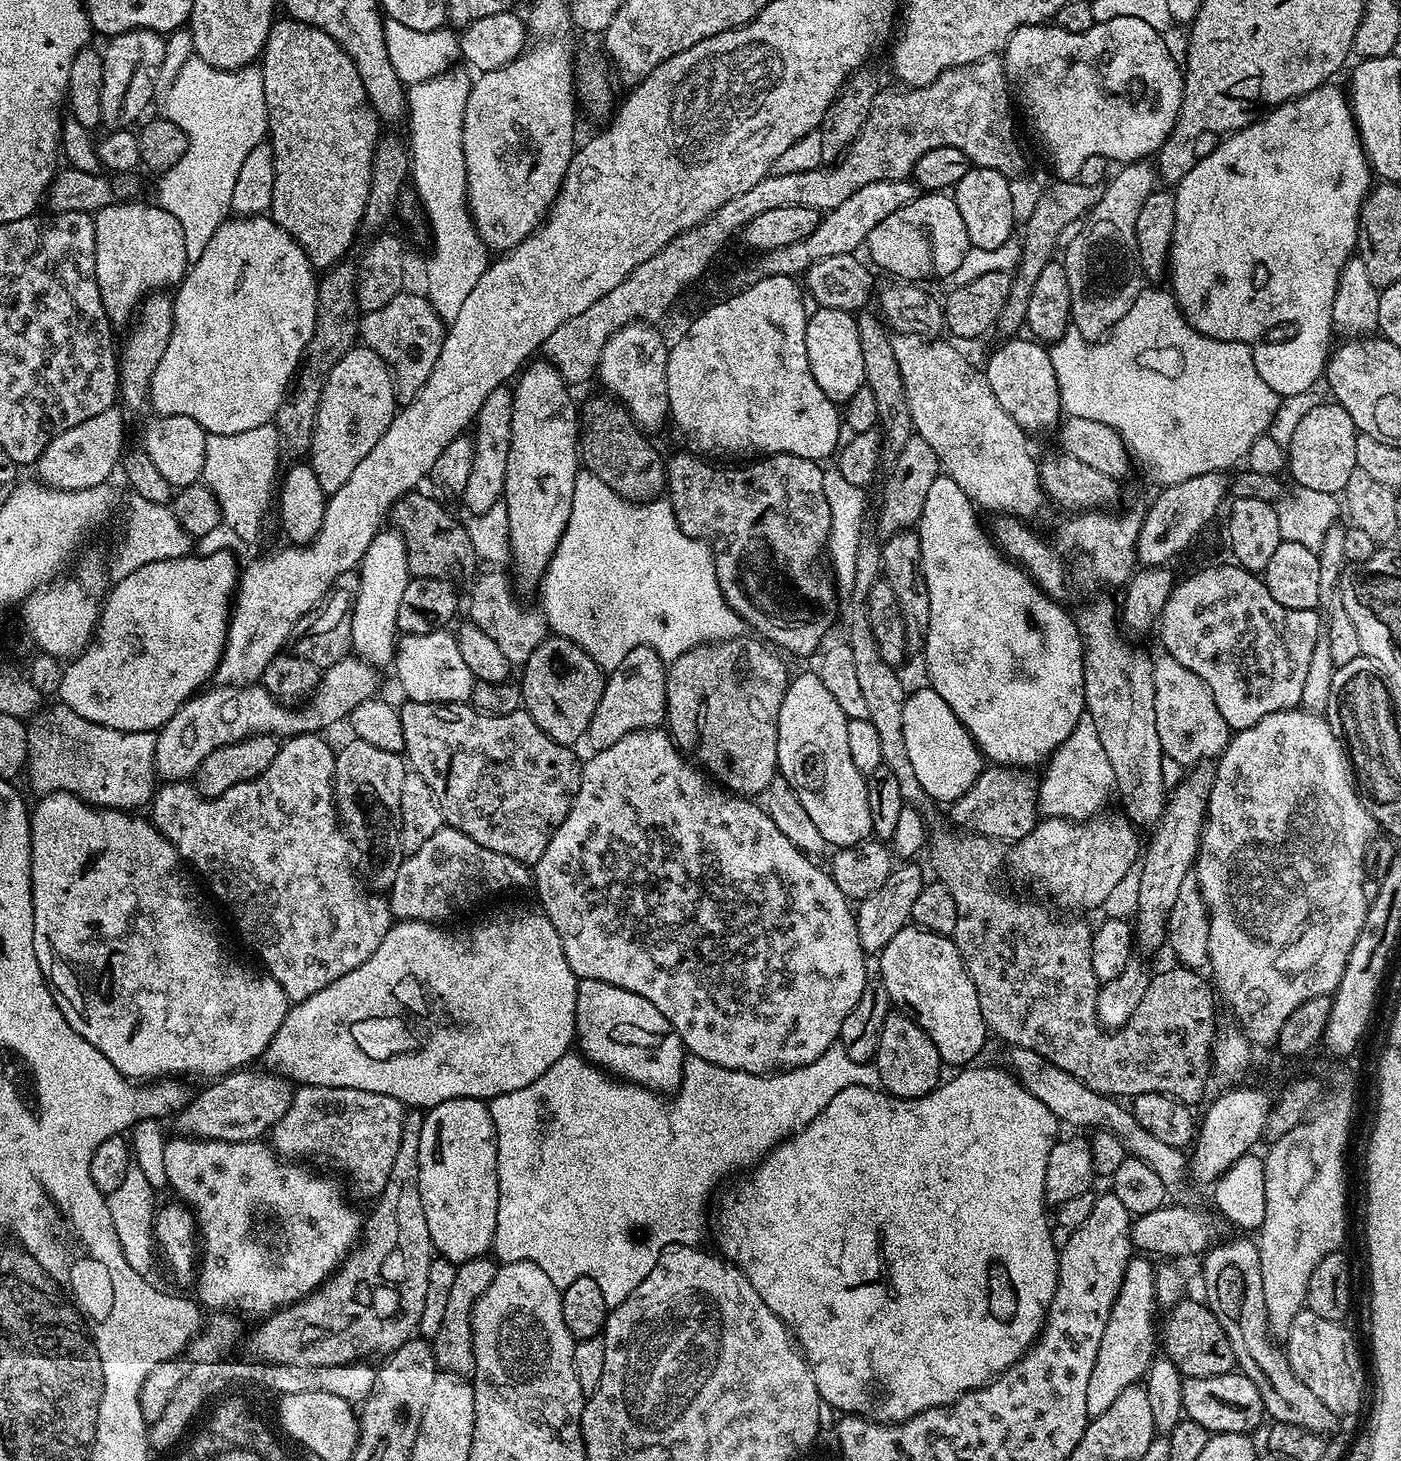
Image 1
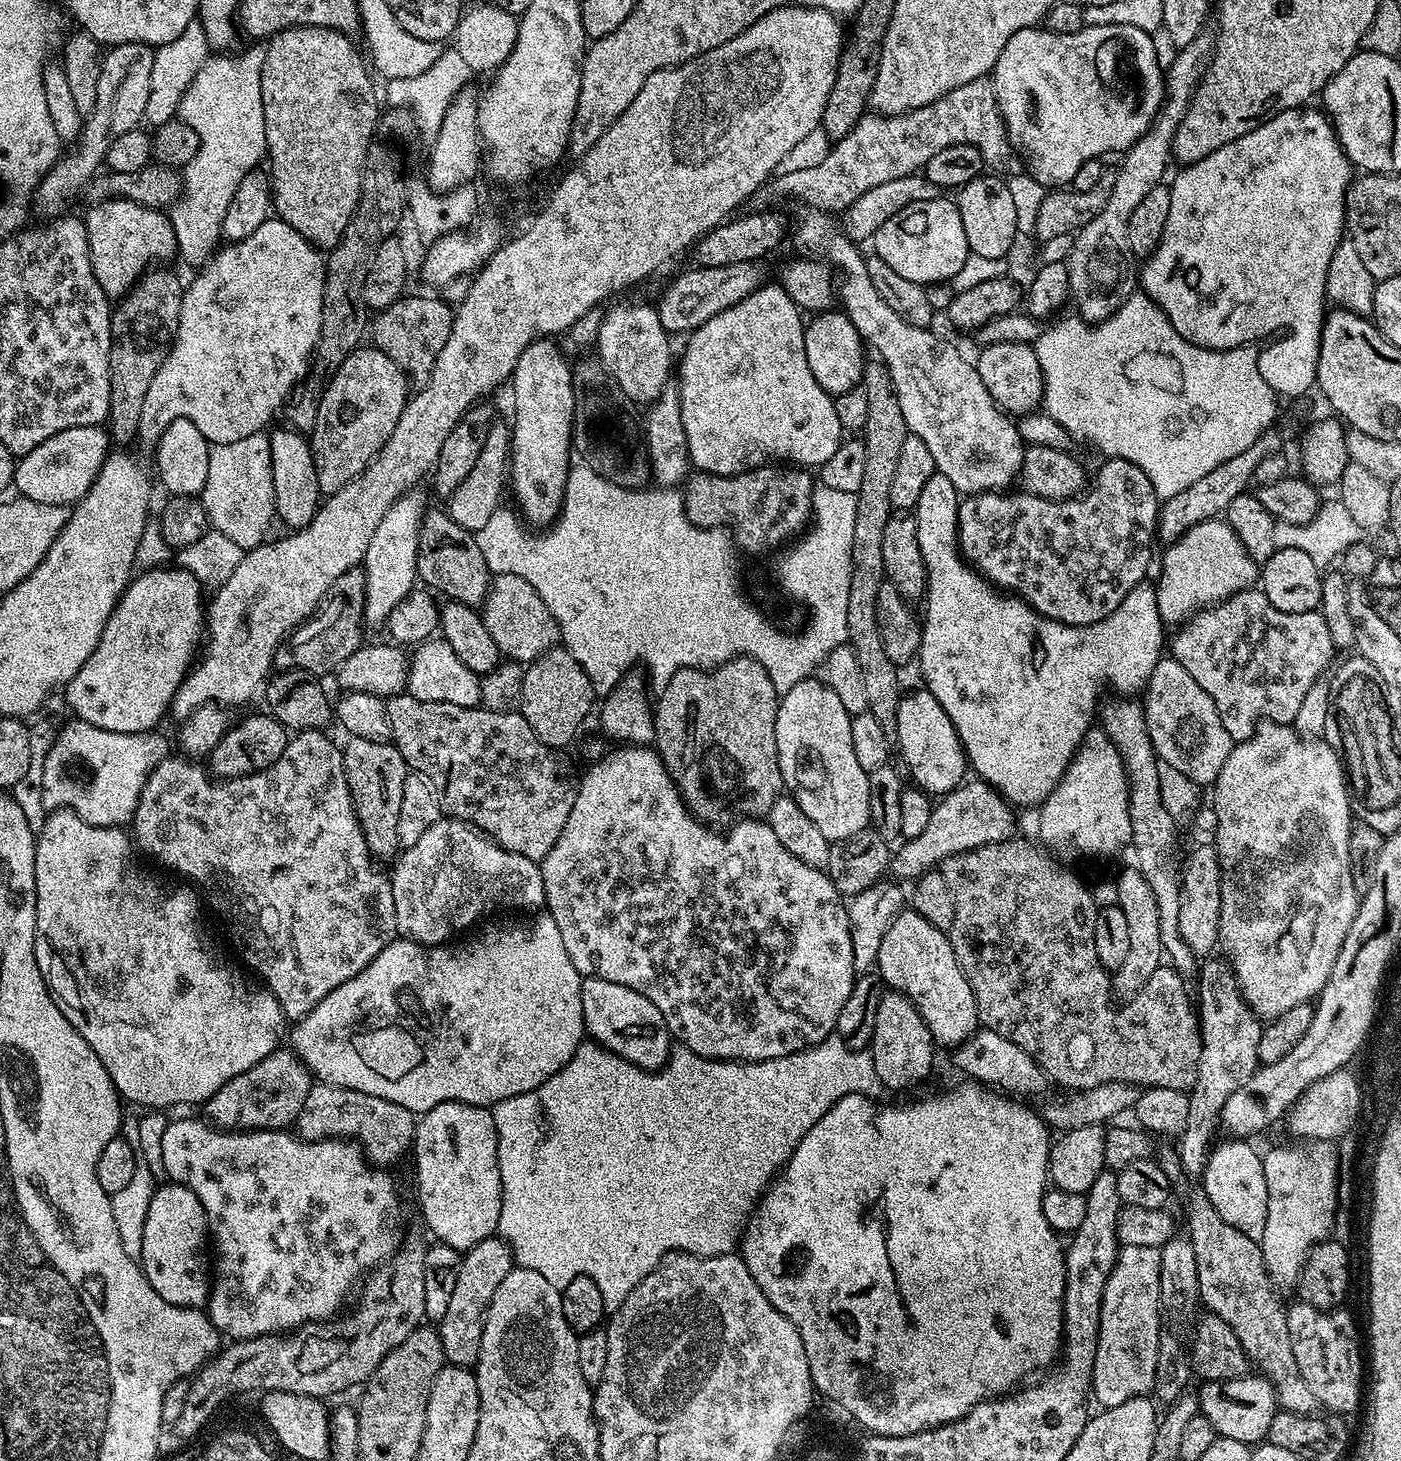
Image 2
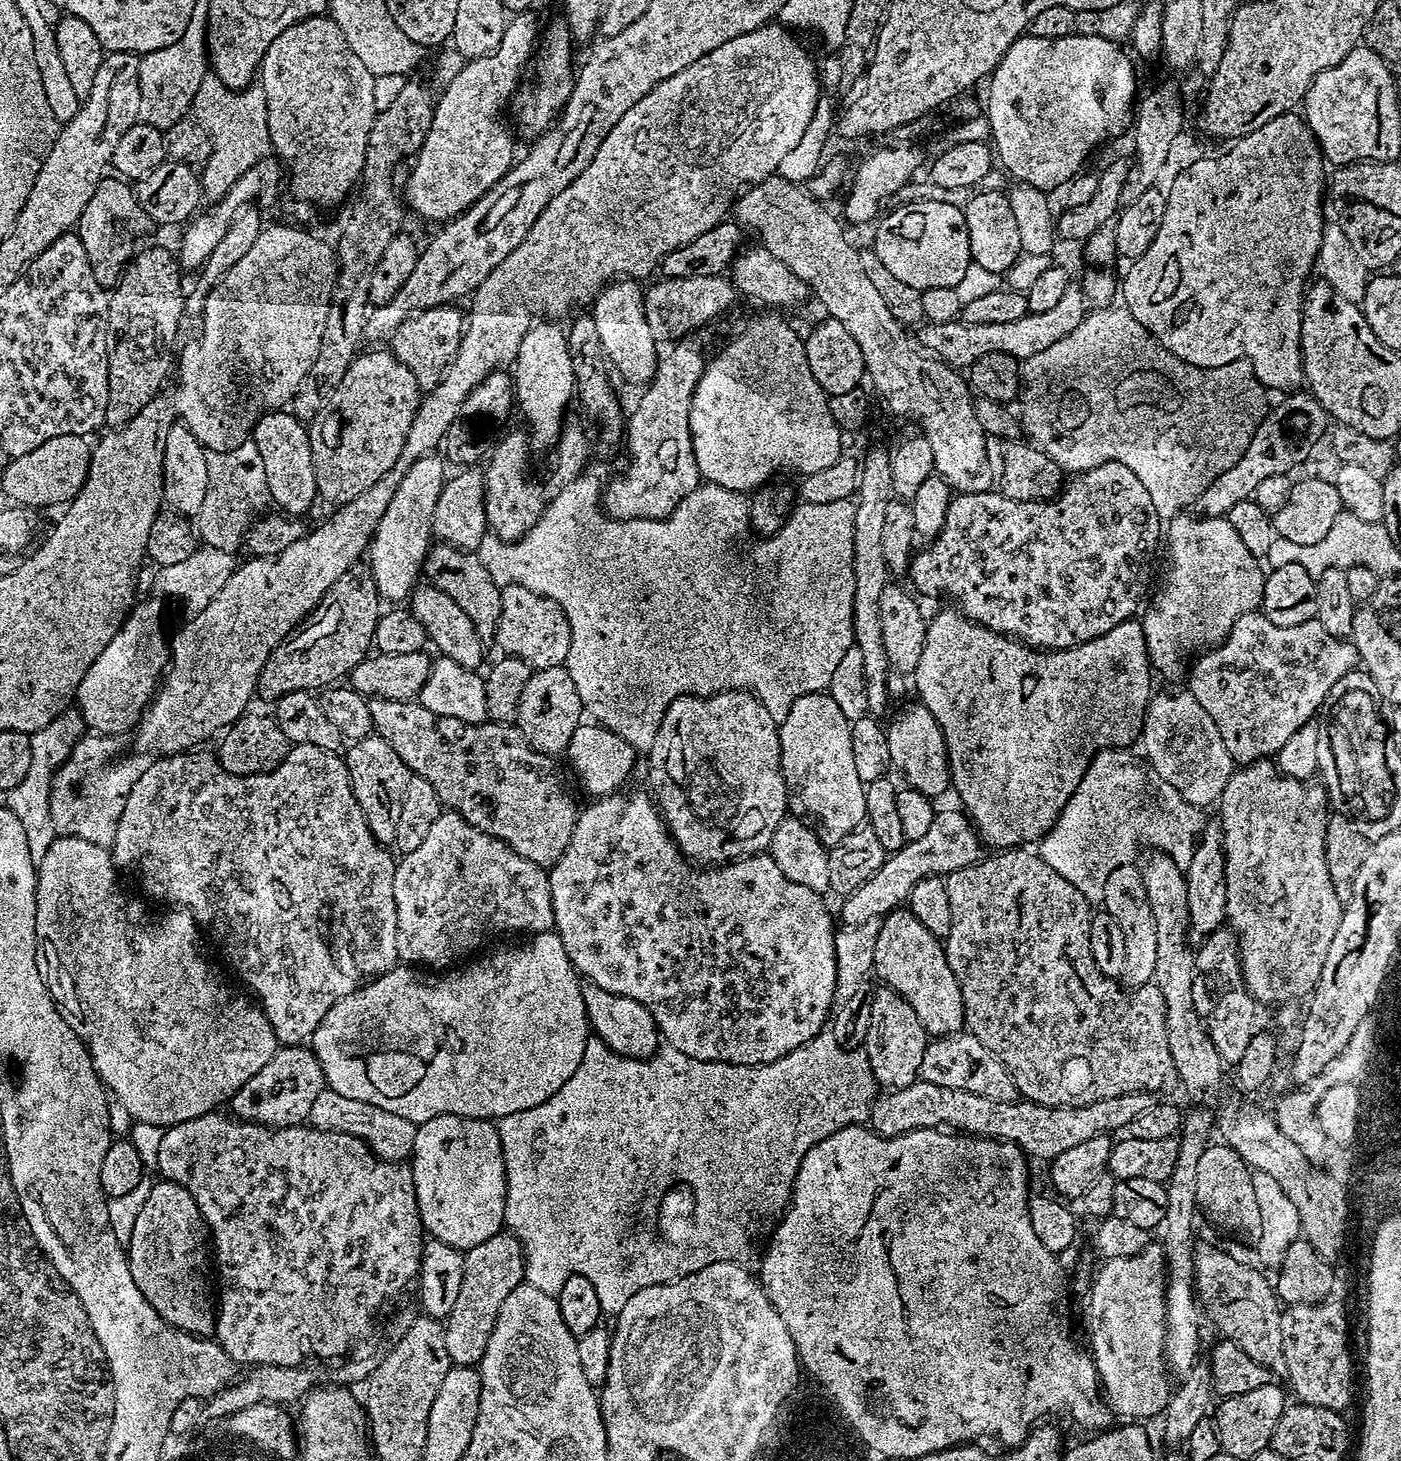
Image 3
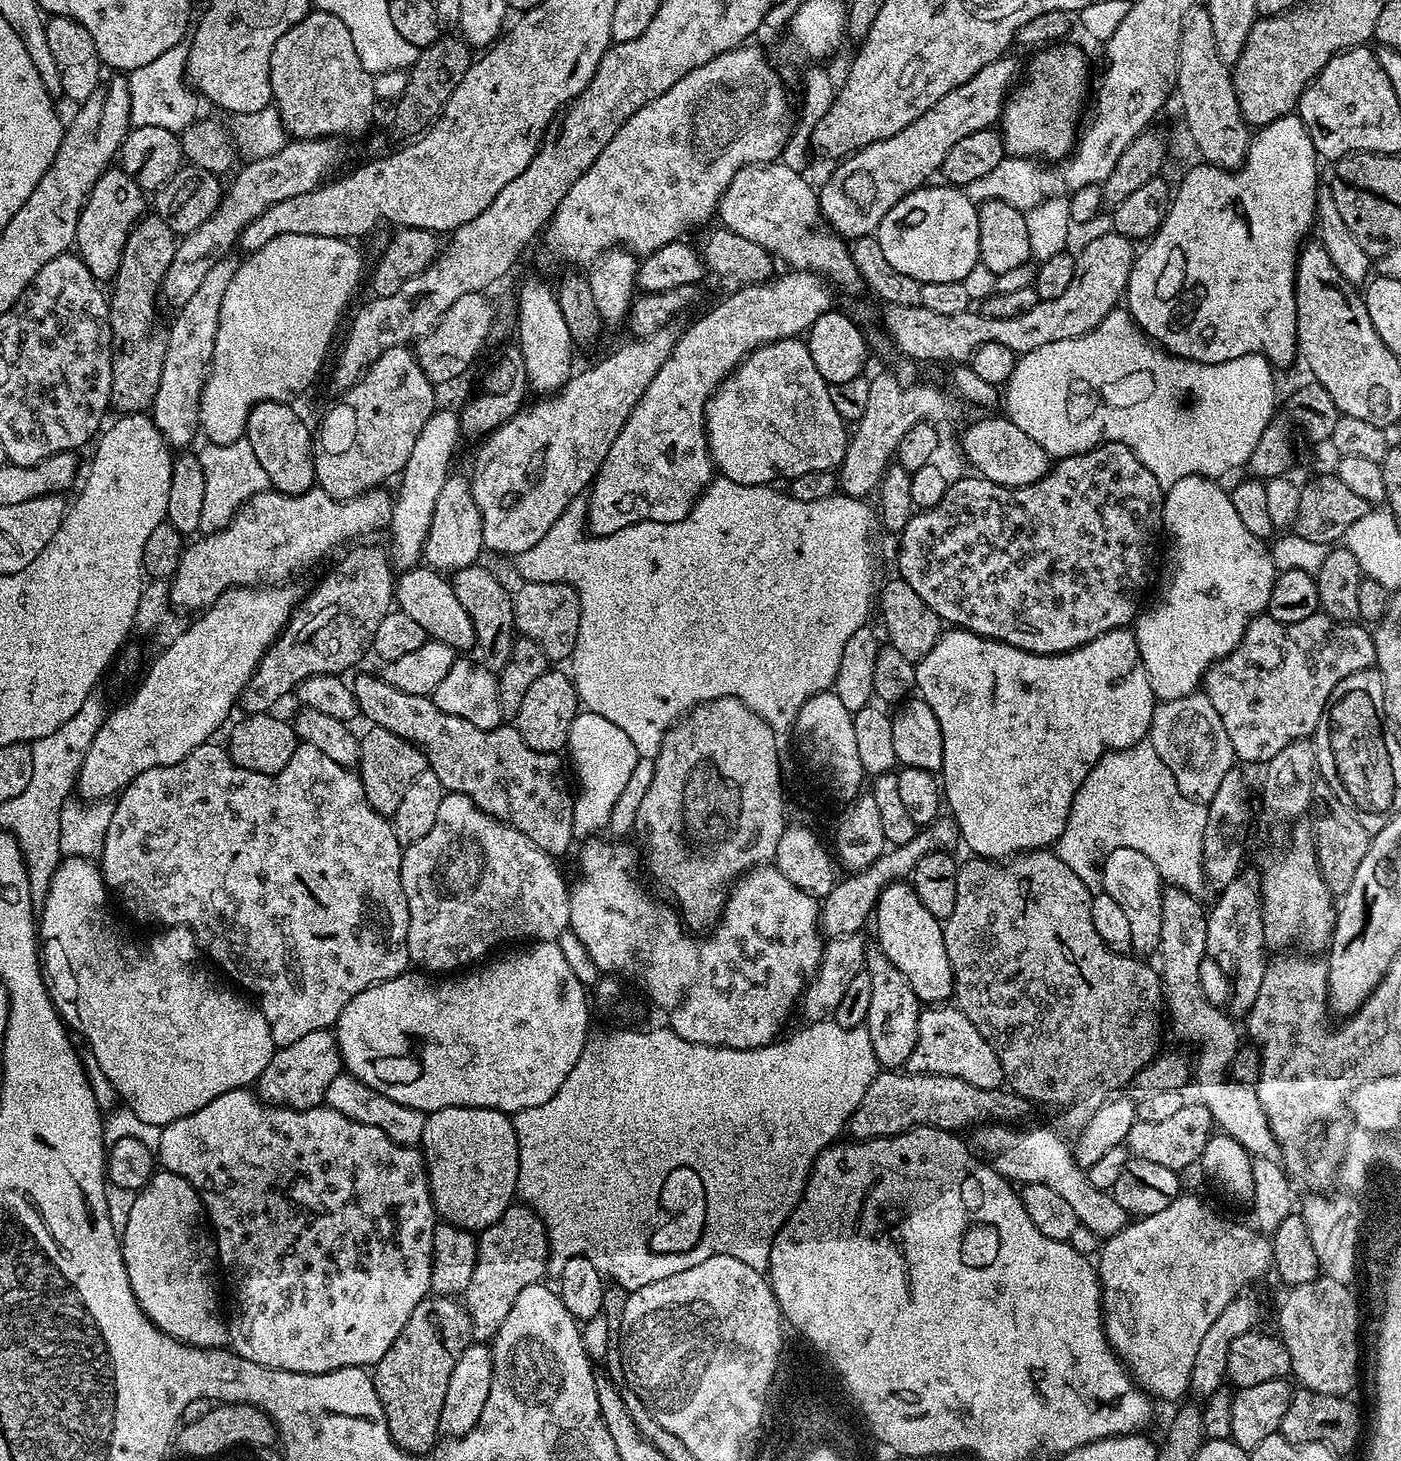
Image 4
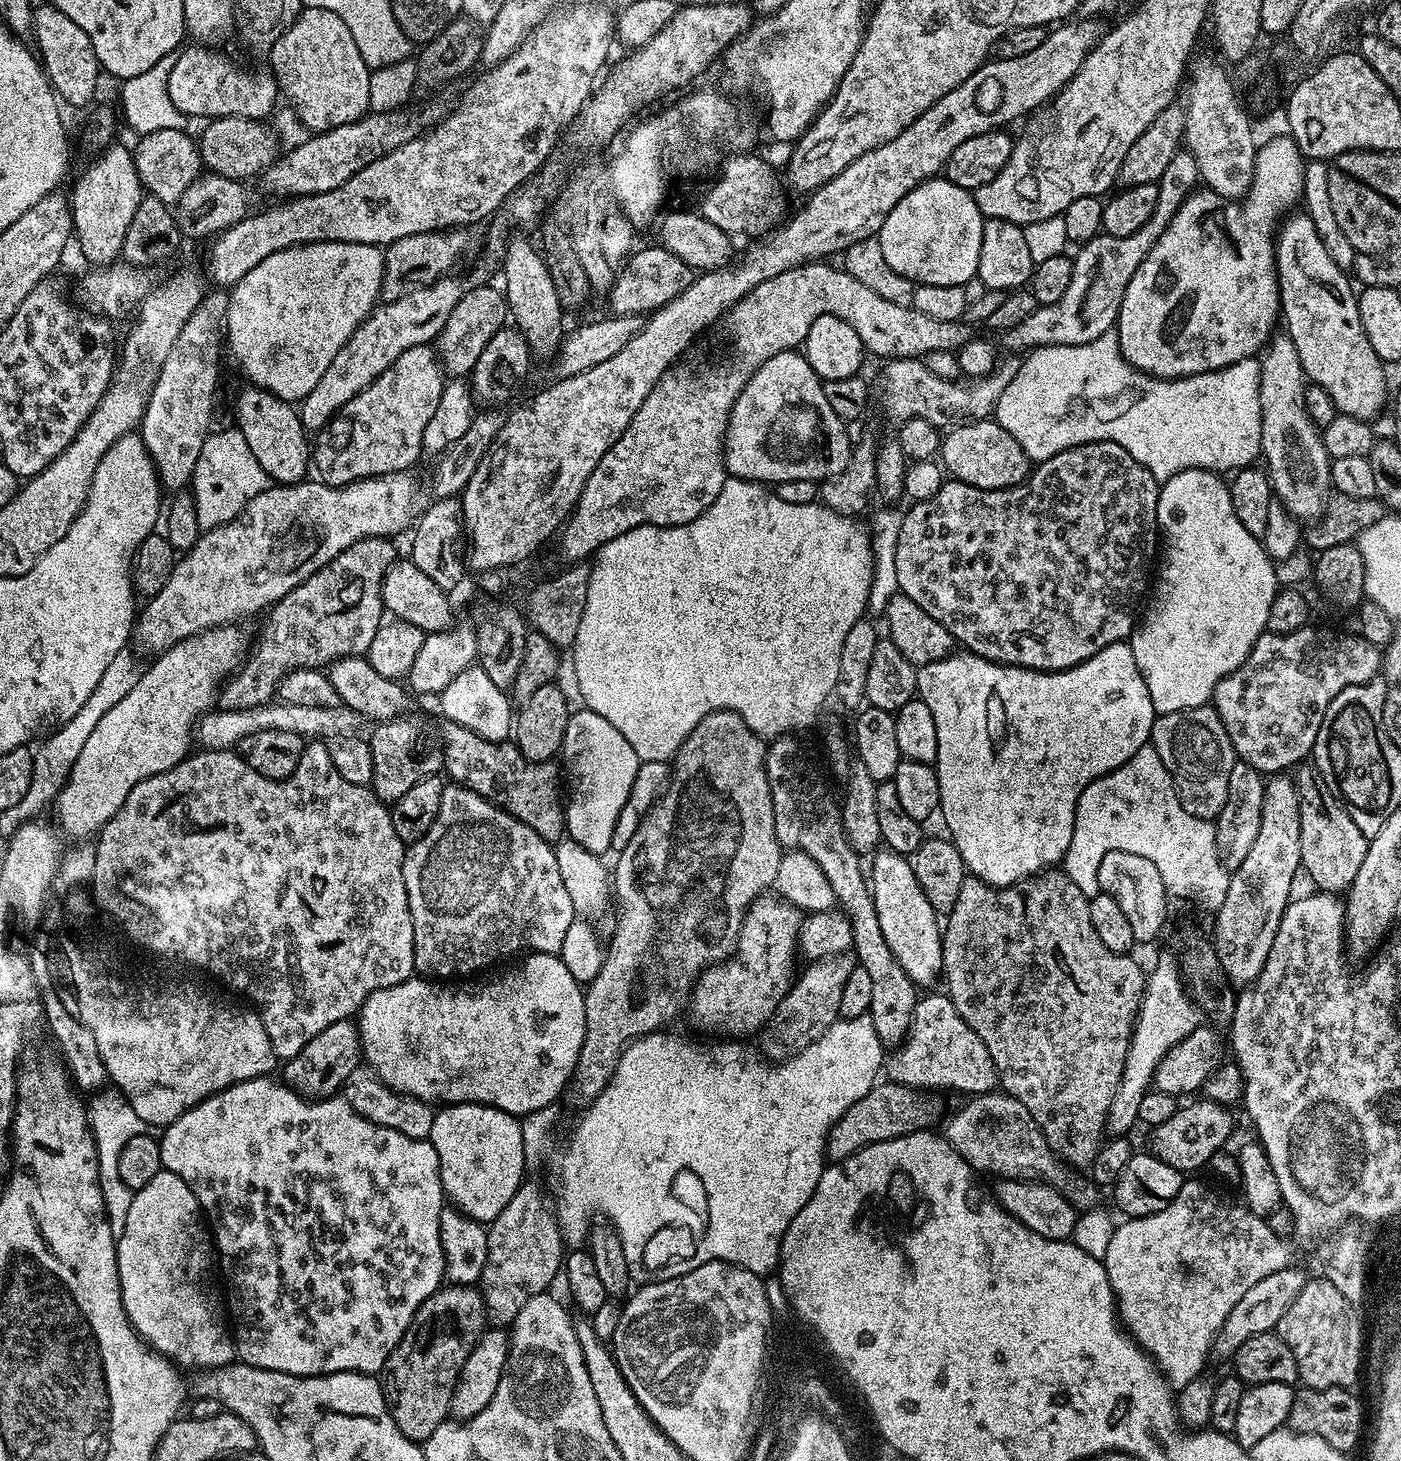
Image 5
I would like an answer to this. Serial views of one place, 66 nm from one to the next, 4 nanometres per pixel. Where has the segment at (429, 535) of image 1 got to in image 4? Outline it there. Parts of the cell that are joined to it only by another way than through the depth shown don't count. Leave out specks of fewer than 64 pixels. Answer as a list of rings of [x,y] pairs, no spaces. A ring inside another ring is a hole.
[[[473,566],[470,568],[459,568],[451,577],[450,583],[454,594],[458,594],[458,602],[470,614],[470,622],[474,626],[476,635],[475,647],[480,648],[482,663],[485,668],[499,670],[508,665],[514,655],[518,633],[516,631],[516,606],[513,593],[507,592],[500,585],[500,580],[488,568]]]

